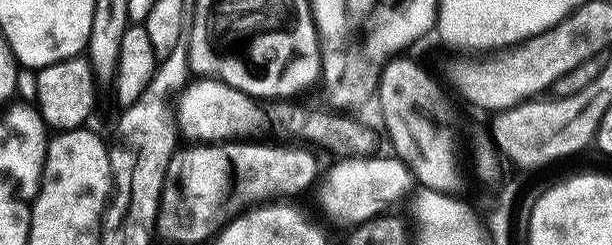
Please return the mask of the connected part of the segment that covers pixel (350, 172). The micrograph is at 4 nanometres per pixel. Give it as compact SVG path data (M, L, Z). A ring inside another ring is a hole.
M383 154L375 156L350 156L337 159L336 165L319 177L320 208L336 224L353 224L359 226L367 220L387 213L388 204L392 204L411 184L414 177L408 171L403 160L391 158L387 160Z

